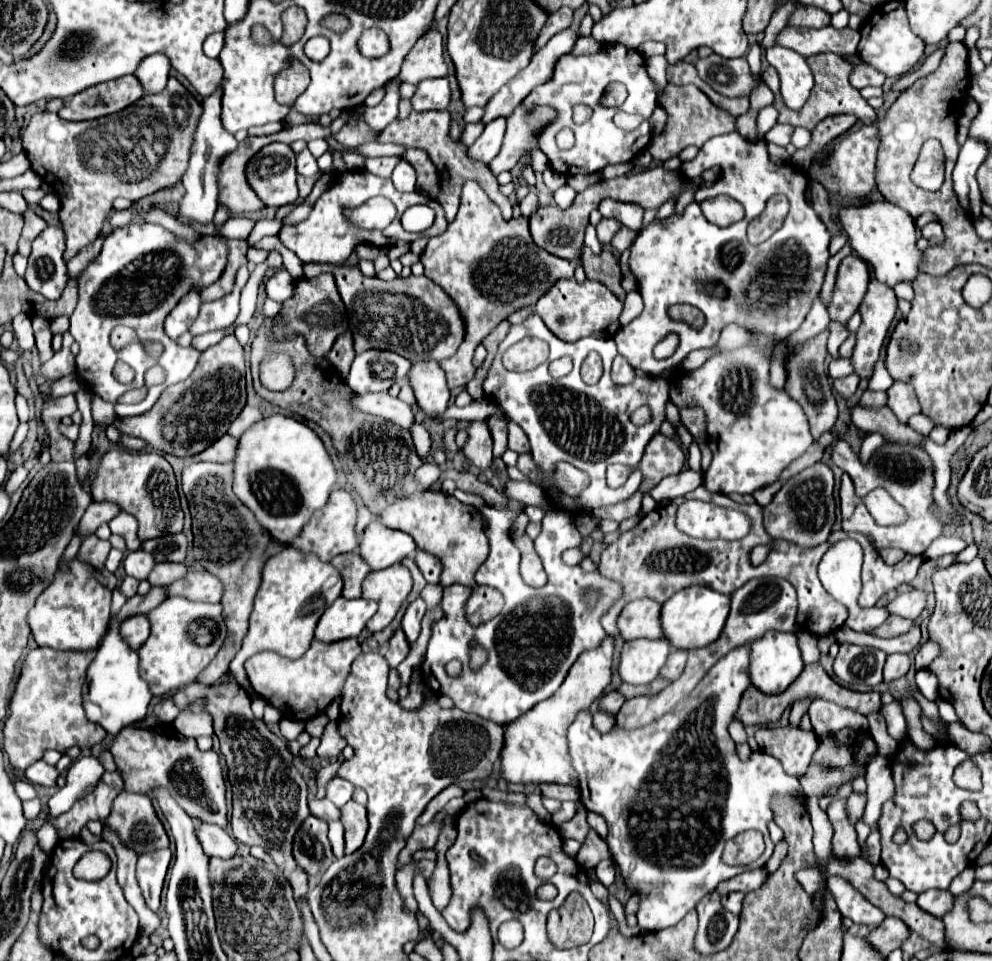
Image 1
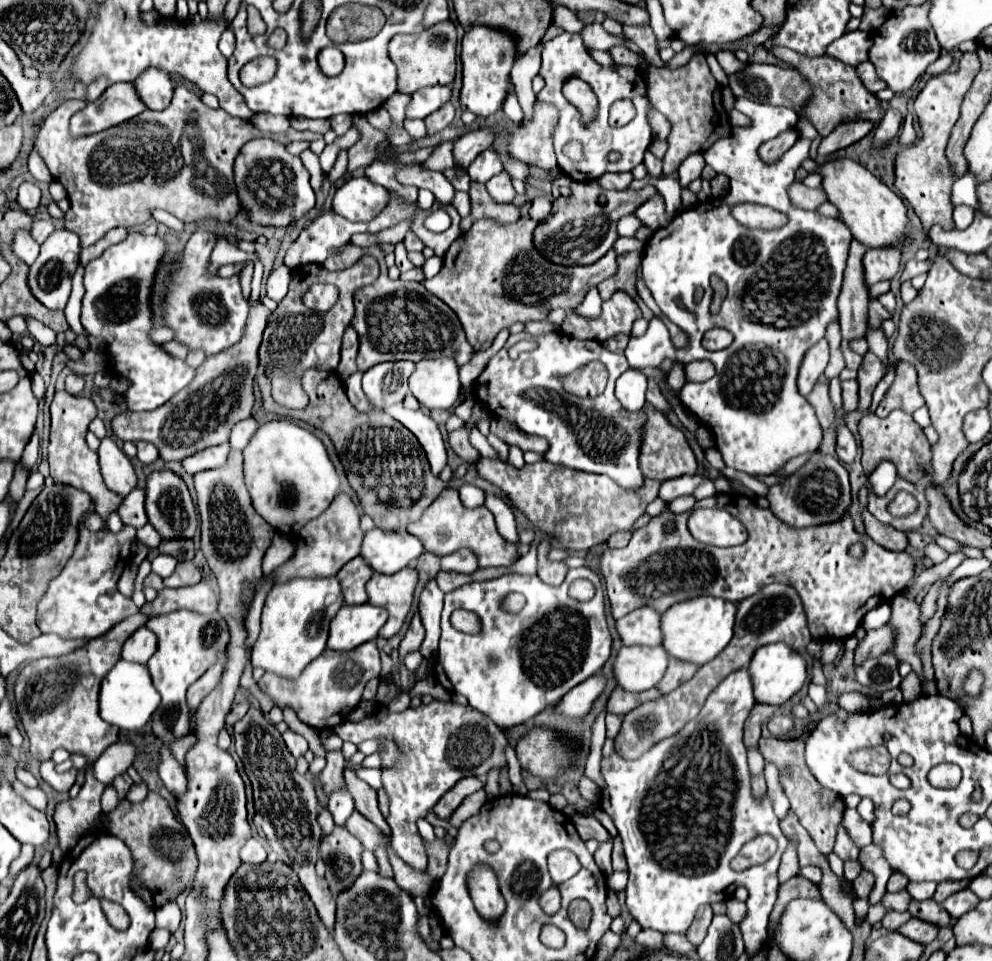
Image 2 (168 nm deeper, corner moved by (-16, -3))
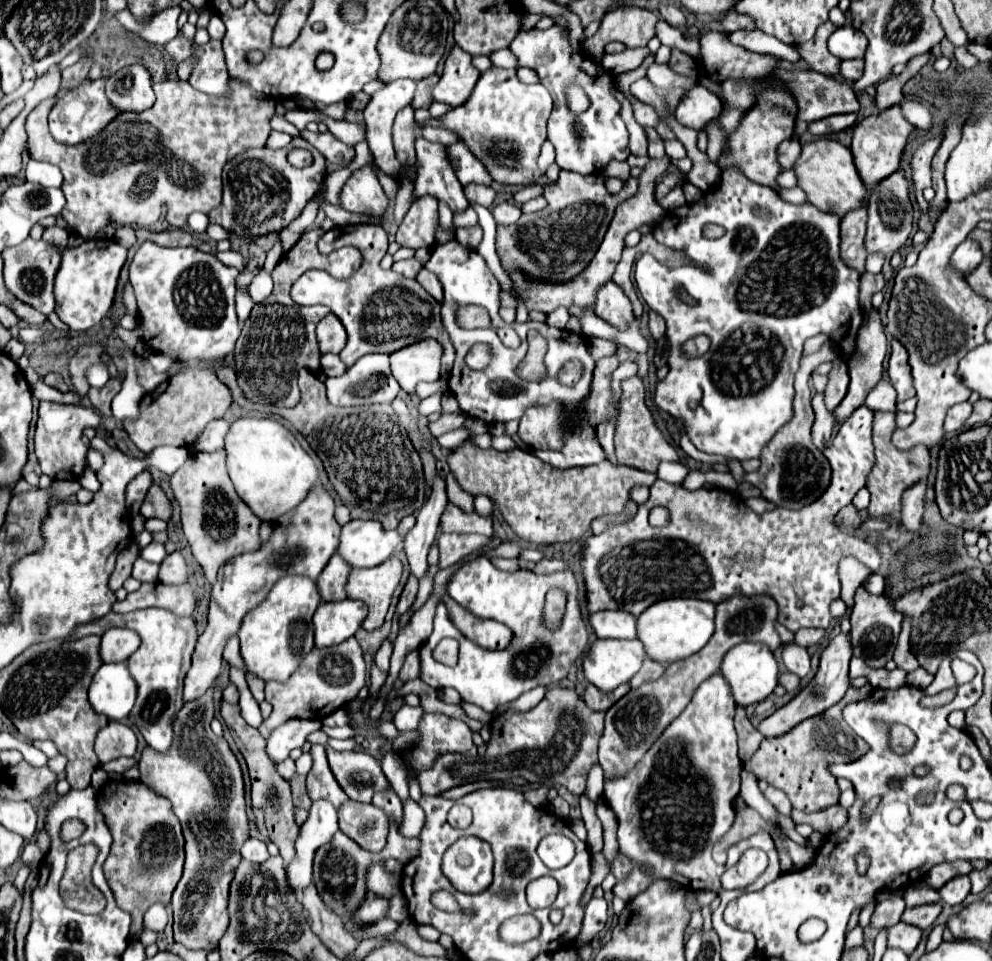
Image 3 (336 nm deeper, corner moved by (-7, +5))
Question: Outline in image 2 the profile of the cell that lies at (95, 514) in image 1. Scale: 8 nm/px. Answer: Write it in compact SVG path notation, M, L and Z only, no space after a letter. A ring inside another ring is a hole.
M134 489L118 507L118 513L122 519L128 519L128 525L132 527L144 527L148 523L146 511L144 511L144 489Z

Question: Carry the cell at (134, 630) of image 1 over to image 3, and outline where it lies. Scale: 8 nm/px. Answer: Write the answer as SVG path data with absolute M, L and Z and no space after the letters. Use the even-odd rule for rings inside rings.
M107 629L101 639L101 659L107 661L127 661L141 645L141 637L131 629Z

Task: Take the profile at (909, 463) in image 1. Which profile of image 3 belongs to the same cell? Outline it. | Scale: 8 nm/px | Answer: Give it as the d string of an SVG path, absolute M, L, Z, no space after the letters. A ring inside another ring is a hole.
M815 393L813 397L813 409L815 409L815 425L813 425L813 441L819 449L827 447L827 441L833 437L835 429L835 417L823 403L823 393Z

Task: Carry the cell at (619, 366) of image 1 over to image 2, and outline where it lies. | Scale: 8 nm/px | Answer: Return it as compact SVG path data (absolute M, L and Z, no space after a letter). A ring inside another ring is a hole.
M628 369L624 371L618 379L616 379L616 387L614 387L616 399L624 405L624 409L628 409L628 413L636 413L642 409L644 401L646 401L646 375L642 375L640 371Z

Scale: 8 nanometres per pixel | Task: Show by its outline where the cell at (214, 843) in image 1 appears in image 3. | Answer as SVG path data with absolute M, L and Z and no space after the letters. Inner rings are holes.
M249 839L247 843L243 843L241 855L243 855L243 859L247 859L251 863L263 863L269 857L267 845L263 841L259 841L259 839Z

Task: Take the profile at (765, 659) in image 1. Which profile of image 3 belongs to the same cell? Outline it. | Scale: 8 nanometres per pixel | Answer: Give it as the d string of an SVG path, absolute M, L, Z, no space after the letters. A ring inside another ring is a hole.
M739 643L725 655L721 663L721 675L727 677L727 681L731 683L731 691L737 705L747 707L753 703L761 703L773 693L773 689L779 683L779 663L775 659L775 653L767 645Z

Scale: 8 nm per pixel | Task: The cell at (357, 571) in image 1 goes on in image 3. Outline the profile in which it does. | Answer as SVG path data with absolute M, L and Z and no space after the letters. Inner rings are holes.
M335 553L317 579L323 601L339 601L347 597L345 585L349 573L351 573L351 565L339 553Z

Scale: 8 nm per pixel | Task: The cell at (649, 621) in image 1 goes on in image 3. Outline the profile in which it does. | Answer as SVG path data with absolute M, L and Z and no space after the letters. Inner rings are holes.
M597 611L589 617L589 623L595 629L595 635L601 639L635 639L637 637L637 617L623 611Z

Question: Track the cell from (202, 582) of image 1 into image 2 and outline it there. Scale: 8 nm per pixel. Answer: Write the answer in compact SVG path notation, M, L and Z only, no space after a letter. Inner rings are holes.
M200 581L198 585L192 585L192 587L180 587L180 589L164 587L154 601L146 603L140 609L140 613L148 613L148 617L154 617L154 615L164 615L178 609L188 609L200 615L208 615L208 613L214 613L216 607L218 607L216 595L212 593L206 581Z

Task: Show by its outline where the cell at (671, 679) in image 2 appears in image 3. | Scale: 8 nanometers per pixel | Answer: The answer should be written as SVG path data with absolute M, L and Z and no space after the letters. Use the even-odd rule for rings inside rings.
M647 659L647 661L643 663L641 671L639 671L639 673L637 673L637 675L631 679L631 687L639 687L641 683L655 681L655 679L659 679L659 677L663 675L663 671L665 671L665 665L663 665L663 663Z

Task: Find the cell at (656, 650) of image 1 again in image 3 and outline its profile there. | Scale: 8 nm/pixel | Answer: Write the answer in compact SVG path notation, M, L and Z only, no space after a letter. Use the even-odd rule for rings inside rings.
M597 639L583 659L583 673L601 691L613 691L627 683L645 659L647 653L639 639Z

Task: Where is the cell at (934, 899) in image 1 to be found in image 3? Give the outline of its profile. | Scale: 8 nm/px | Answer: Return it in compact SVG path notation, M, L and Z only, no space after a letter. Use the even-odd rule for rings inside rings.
M961 875L961 877L955 877L951 879L949 883L945 883L941 889L939 889L939 895L943 899L943 903L947 905L959 905L967 899L971 891L971 883L969 883L969 877Z

